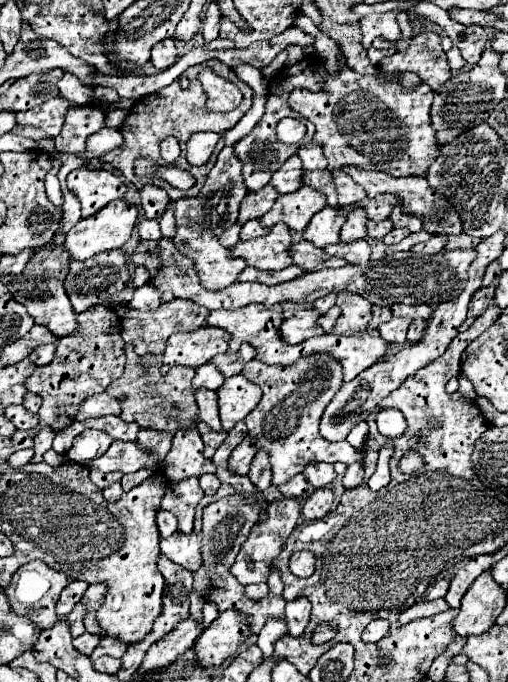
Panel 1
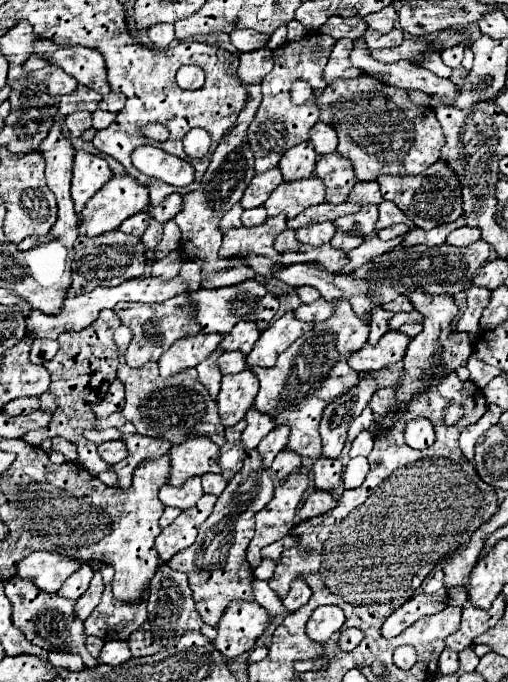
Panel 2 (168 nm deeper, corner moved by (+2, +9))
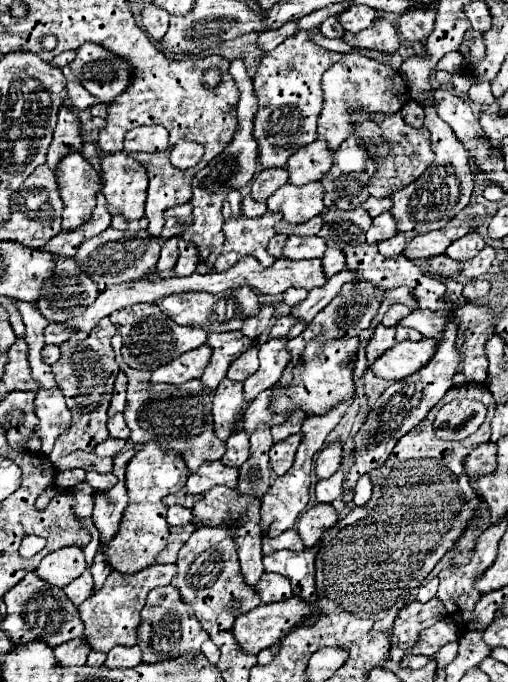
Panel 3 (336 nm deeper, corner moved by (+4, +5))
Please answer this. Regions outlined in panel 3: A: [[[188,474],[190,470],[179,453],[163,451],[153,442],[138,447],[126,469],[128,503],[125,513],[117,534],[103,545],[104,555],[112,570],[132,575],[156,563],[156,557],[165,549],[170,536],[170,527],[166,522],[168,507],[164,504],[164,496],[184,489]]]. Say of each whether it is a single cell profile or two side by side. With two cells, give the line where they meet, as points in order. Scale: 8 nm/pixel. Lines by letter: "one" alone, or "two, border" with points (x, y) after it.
A: one

